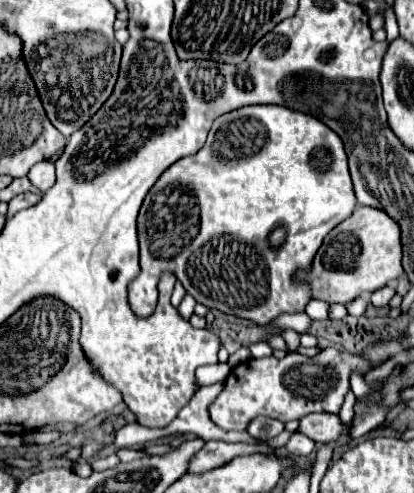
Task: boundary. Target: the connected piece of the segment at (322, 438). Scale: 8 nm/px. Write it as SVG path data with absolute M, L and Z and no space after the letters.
M312 413L298 419L298 433L310 437L316 443L328 443L340 435L346 435L348 427L344 427L336 415Z

